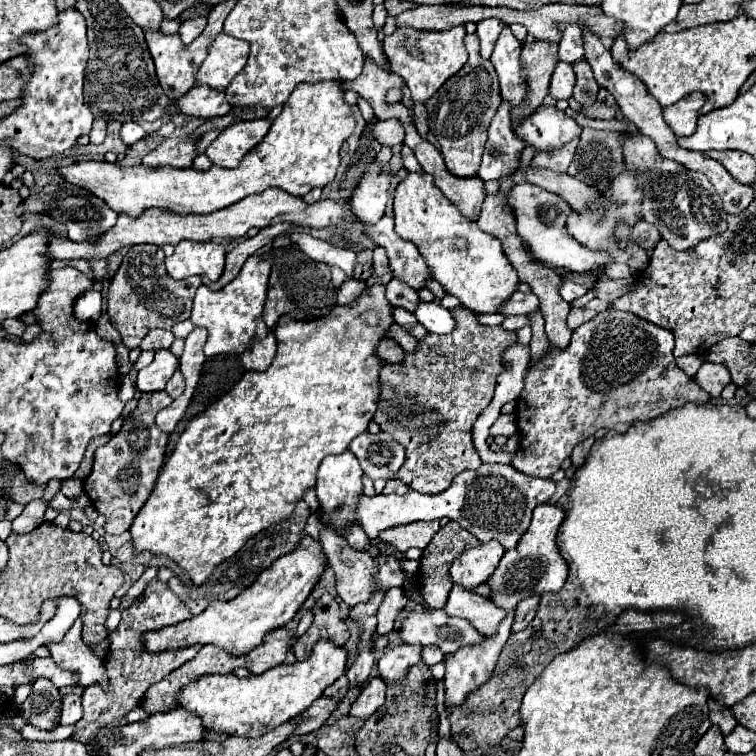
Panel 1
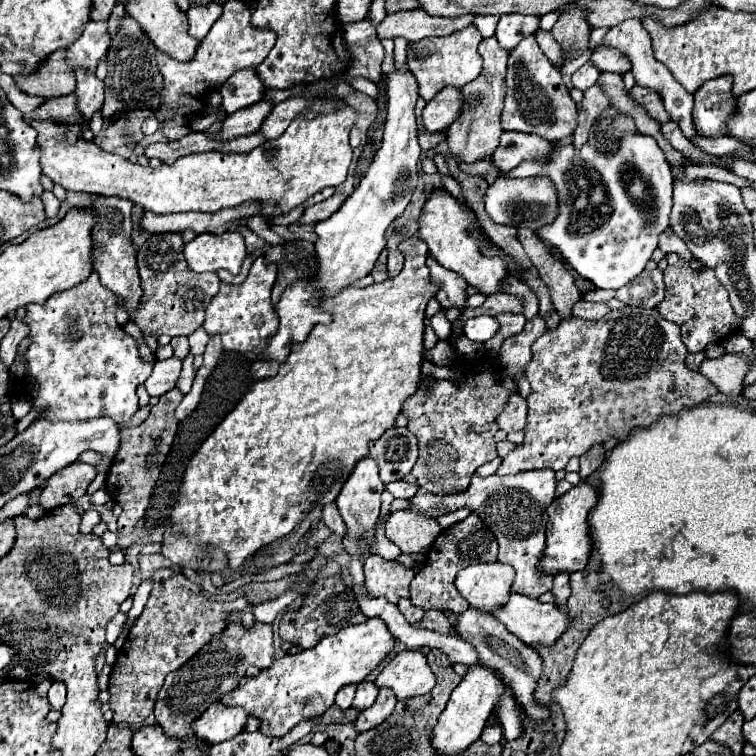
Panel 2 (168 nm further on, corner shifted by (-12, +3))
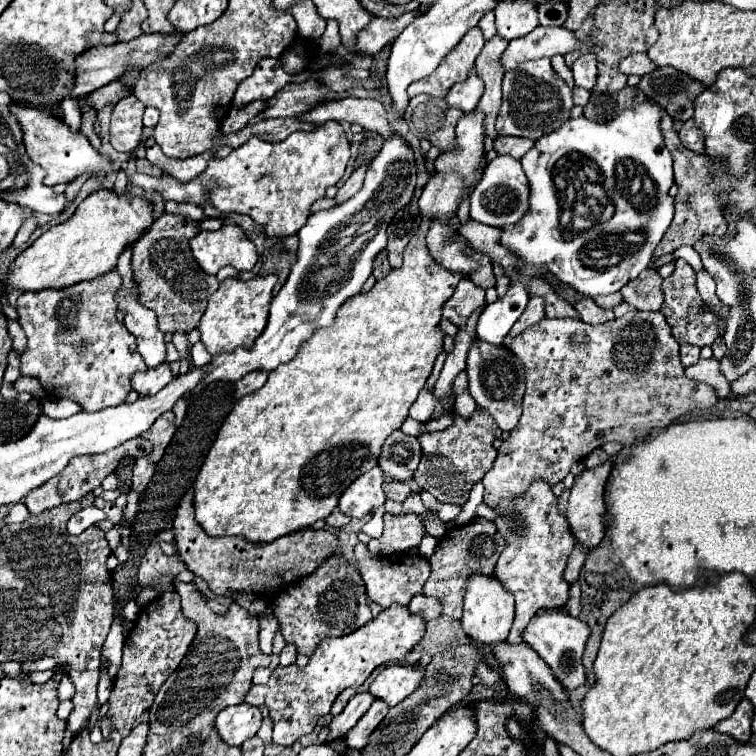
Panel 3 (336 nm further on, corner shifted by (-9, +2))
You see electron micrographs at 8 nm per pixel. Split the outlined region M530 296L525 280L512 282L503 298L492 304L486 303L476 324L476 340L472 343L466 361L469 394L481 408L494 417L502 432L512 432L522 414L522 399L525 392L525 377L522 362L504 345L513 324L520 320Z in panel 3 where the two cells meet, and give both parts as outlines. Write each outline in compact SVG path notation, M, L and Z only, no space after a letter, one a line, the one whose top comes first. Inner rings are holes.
M525 280L512 282L503 298L498 299L497 302L492 304L486 303L476 324L476 340L484 341L488 344L504 345L504 339L508 336L513 324L520 320L521 314L523 314L525 307L527 307L529 300L530 296L528 296L526 290Z
M475 340L466 361L469 394L481 408L494 417L502 432L512 432L522 414L525 377L522 362L505 345L488 344Z

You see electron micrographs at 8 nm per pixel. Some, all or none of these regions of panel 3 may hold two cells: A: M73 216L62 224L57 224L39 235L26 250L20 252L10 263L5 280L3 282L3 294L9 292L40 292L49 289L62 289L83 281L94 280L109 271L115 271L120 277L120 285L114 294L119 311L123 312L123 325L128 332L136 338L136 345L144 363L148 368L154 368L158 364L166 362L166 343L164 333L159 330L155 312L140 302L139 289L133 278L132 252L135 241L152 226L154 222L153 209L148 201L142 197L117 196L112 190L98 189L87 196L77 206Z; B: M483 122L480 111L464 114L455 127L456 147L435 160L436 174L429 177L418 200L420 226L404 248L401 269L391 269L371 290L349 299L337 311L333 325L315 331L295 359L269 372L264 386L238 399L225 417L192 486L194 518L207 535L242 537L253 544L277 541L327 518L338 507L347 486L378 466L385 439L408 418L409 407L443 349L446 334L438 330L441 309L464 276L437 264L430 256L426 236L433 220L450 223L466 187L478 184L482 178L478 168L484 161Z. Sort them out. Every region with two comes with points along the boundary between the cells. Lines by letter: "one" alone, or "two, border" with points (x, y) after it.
A: two, border (132, 245), (128, 244), (117, 256), (114, 270)
B: one

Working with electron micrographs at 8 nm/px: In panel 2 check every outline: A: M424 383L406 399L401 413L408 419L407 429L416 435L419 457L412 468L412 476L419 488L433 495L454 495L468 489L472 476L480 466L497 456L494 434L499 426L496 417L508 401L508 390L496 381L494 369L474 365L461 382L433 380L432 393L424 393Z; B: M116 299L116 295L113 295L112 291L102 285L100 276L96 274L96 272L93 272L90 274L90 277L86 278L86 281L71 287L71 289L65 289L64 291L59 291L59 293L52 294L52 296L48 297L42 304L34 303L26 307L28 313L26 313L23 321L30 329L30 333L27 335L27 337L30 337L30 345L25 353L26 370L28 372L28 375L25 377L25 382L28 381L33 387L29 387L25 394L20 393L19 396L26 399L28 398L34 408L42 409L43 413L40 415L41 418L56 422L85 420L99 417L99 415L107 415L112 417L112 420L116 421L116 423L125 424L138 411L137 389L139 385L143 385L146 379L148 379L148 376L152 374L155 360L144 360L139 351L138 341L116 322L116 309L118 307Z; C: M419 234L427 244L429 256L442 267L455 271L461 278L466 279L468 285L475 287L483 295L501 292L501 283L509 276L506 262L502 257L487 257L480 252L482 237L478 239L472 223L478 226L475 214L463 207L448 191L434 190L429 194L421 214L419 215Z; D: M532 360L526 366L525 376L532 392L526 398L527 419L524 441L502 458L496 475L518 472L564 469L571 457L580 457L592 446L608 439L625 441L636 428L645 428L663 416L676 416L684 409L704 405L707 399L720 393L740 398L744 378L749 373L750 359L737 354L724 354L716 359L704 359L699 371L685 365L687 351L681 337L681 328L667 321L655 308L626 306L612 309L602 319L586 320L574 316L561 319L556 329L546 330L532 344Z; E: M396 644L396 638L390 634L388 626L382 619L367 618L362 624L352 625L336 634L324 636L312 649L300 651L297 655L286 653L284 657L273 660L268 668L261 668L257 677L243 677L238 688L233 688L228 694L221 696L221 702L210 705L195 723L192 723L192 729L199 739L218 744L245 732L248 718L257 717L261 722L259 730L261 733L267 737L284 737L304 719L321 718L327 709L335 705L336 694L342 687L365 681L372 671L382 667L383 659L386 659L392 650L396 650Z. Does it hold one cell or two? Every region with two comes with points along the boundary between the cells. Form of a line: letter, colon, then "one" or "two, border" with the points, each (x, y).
A: one
B: one
C: one
D: two, border (698, 372), (703, 374), (718, 391)
E: two, border (220, 702), (232, 706), (242, 706), (251, 716)

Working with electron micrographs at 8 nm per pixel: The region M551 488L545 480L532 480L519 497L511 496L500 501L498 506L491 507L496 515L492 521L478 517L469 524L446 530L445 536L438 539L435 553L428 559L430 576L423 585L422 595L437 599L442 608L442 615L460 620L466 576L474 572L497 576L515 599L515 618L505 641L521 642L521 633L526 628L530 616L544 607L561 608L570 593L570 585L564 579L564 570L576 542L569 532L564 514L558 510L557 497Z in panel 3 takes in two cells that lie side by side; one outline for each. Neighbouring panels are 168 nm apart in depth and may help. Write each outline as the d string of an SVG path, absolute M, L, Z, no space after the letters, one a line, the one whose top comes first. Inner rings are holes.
M535 479L530 482L524 492L520 493L519 497L511 496L500 501L498 506L491 507L496 515L495 519L492 520L493 524L506 543L505 549L499 555L495 566L494 576L502 580L503 585L508 588L515 599L515 618L511 631L505 640L509 643L522 641L521 633L535 611L544 607L561 608L569 597L570 585L564 579L564 570L576 542L569 532L564 514L558 510L557 497L551 488L551 485L545 480Z
M478 517L469 524L455 526L446 531L445 536L438 539L435 553L428 559L430 576L423 585L422 595L437 599L442 608L442 615L460 620L466 576L474 572L494 575L499 555L505 549L506 543L493 521L486 518Z

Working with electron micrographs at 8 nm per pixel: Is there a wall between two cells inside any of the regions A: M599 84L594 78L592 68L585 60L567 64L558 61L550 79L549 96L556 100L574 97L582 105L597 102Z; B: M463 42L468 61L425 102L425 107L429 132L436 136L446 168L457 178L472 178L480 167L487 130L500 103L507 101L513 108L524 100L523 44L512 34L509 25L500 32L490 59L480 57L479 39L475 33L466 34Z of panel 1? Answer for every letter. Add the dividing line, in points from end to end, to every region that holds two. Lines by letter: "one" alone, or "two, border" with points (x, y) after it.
A: two, border (571, 64), (575, 78), (572, 95)
B: two, border (490, 59), (489, 61), (496, 72), (500, 97), (503, 100)

